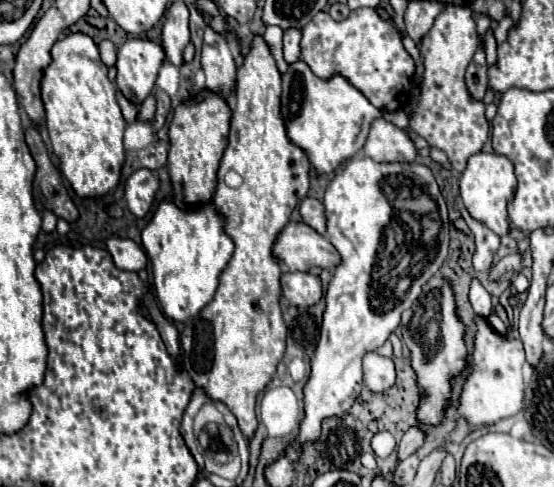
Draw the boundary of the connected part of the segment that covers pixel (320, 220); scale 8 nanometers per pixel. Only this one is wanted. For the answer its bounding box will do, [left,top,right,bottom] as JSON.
[299,198,325,236]

